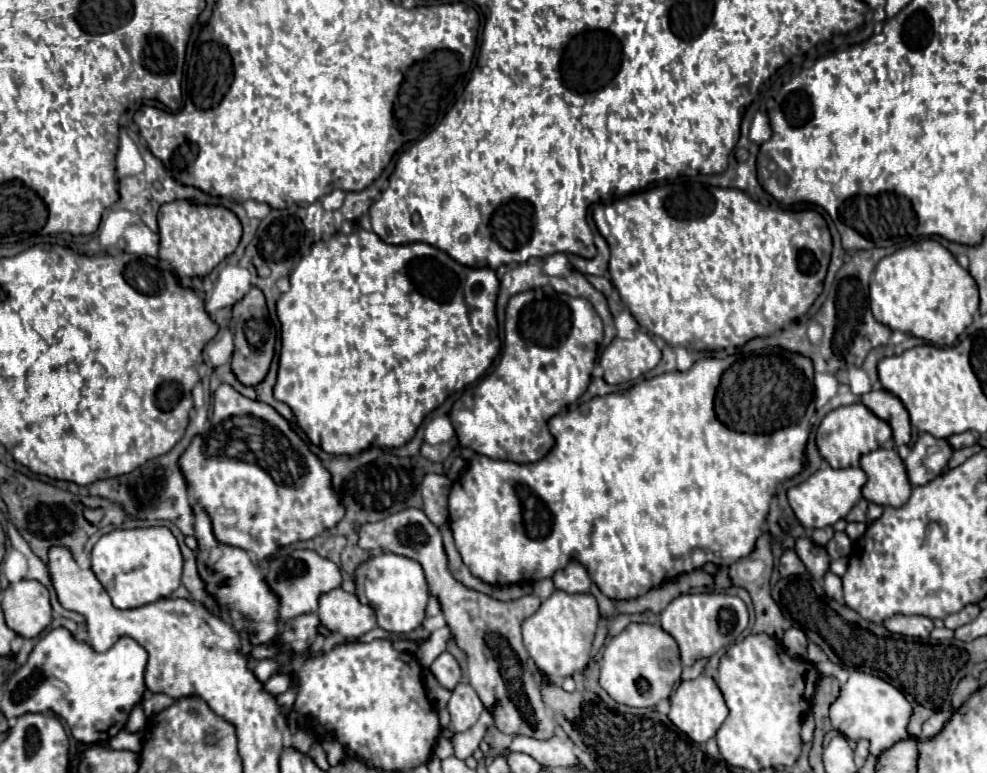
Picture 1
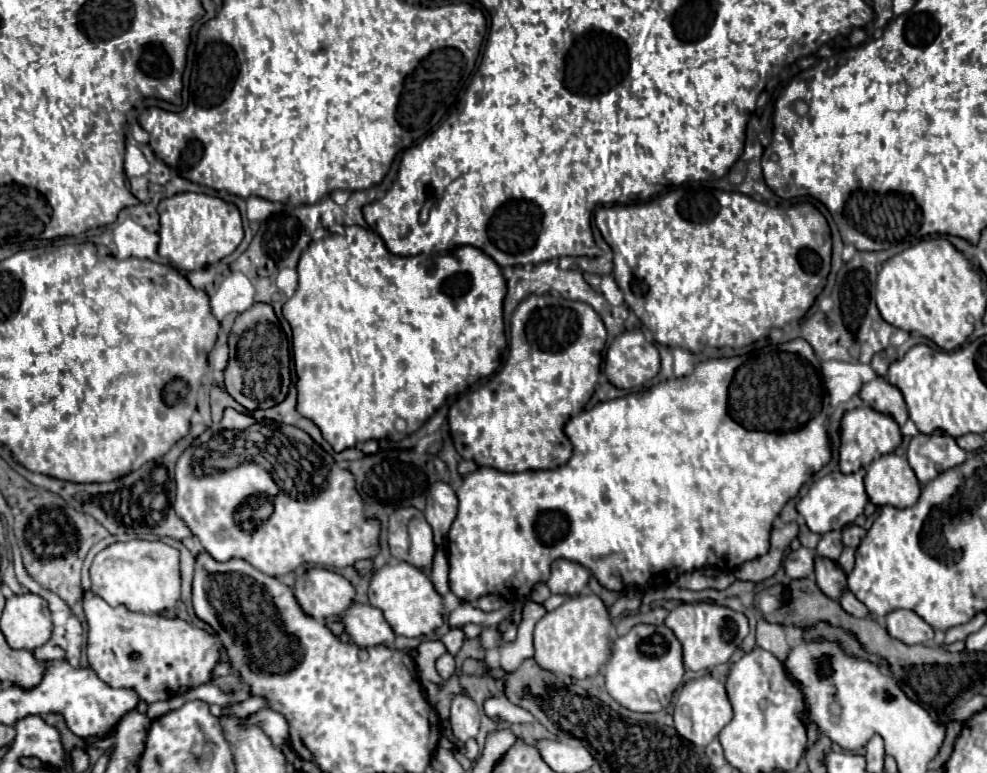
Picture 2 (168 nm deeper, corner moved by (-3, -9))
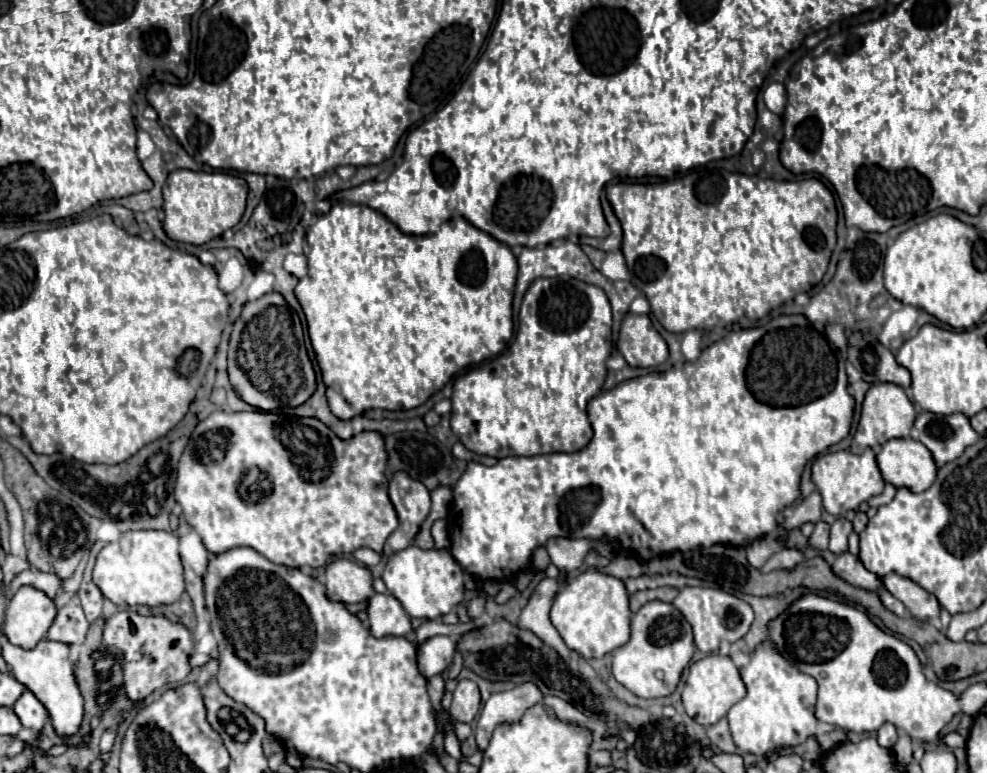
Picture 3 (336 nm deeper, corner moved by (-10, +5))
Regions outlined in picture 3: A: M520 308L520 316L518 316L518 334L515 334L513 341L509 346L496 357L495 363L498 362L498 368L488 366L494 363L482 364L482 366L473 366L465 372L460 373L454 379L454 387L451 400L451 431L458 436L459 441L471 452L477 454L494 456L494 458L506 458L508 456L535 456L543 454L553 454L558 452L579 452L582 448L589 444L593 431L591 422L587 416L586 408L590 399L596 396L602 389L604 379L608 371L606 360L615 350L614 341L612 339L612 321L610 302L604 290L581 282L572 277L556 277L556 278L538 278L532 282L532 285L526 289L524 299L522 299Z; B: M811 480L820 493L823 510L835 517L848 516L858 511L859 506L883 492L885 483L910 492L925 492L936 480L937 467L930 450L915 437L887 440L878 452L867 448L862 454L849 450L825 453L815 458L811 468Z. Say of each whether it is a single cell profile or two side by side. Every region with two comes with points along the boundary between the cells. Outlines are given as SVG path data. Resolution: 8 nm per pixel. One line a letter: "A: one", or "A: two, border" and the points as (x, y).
A: one
B: two, border (876, 452), (877, 468), (885, 482)

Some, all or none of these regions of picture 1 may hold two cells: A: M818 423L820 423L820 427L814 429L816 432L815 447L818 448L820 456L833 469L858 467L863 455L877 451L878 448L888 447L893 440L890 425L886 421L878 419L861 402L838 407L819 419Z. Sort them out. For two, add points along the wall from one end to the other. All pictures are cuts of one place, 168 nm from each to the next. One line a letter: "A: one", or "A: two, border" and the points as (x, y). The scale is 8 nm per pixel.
A: one

